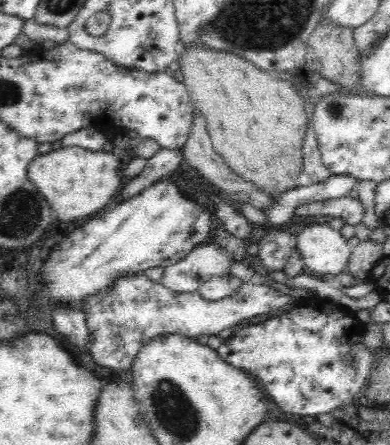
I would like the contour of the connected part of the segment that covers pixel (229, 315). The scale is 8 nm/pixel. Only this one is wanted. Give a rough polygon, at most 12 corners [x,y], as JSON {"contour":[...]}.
{"contour":[[141,270],[85,296],[100,366],[130,369],[161,334],[198,340],[279,309],[272,288],[236,282],[209,301]]}

